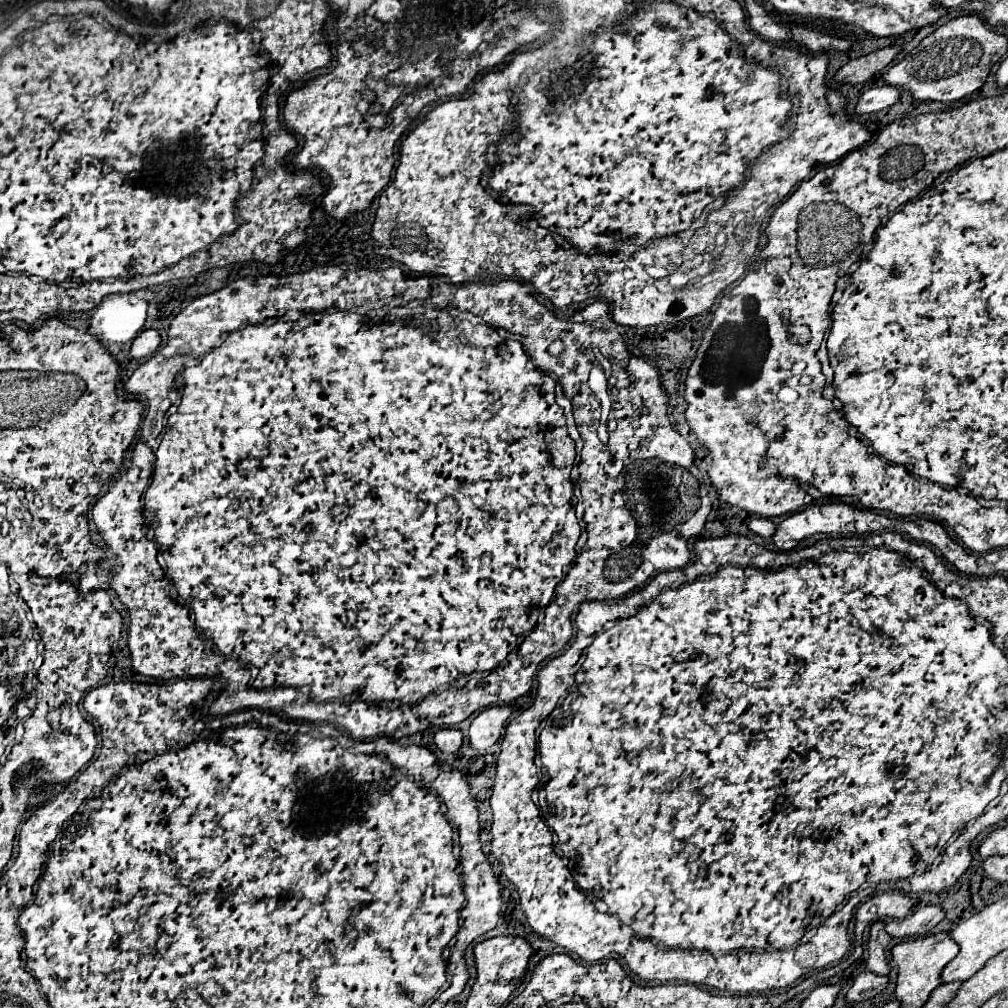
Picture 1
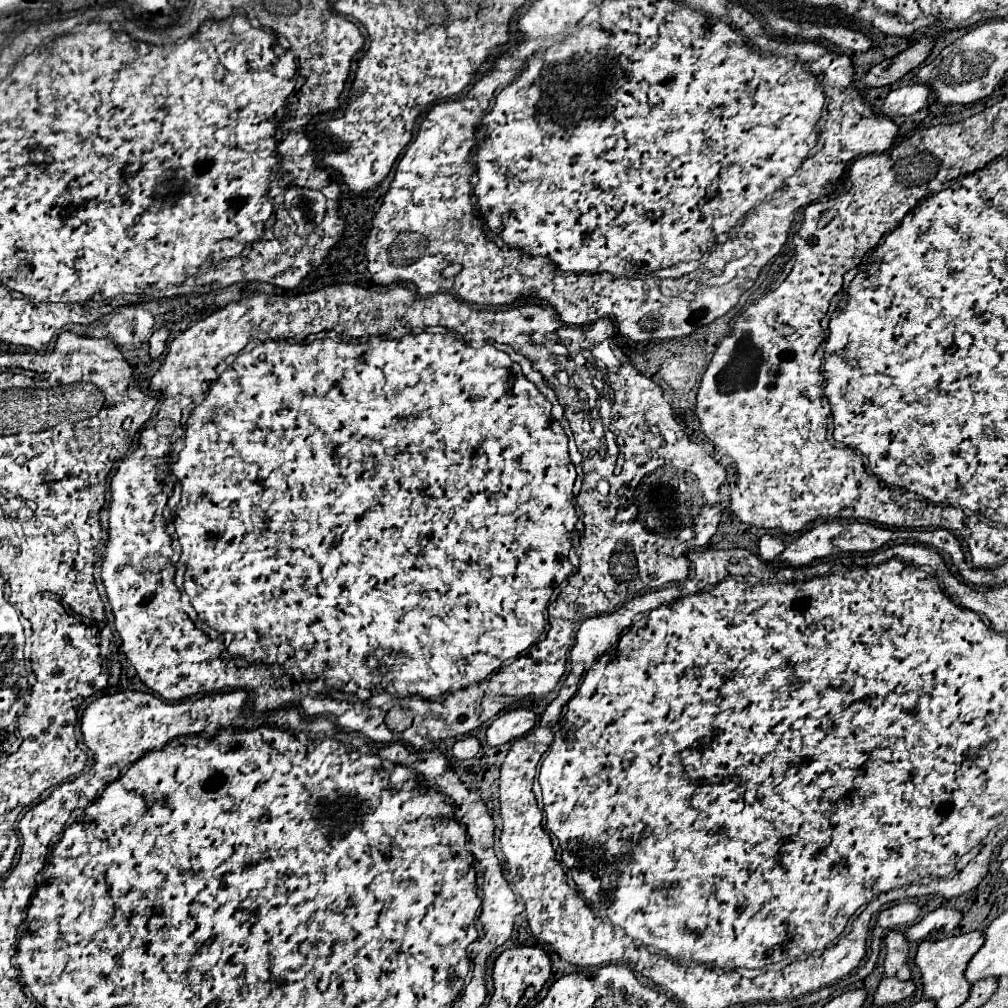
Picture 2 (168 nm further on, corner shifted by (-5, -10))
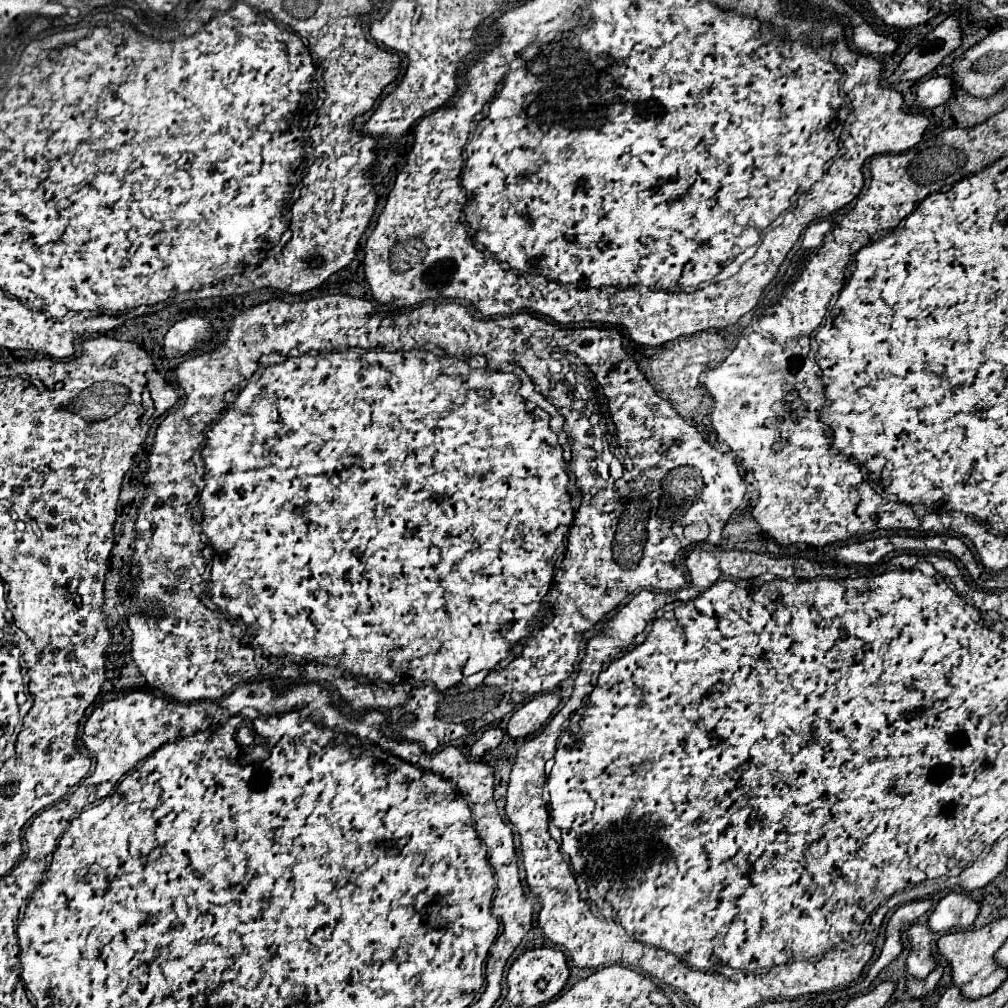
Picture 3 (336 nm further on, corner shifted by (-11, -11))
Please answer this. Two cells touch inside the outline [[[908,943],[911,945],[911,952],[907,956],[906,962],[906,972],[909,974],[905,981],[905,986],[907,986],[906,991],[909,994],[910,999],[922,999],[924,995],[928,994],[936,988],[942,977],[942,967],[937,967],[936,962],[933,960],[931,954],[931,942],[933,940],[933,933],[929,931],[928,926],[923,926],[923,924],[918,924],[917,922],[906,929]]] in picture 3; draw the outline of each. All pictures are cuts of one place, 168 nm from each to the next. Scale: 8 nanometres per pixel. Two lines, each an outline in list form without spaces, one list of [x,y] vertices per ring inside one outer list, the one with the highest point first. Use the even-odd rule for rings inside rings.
[[[917,922],[908,927],[906,933],[908,943],[911,945],[911,952],[906,960],[906,972],[916,980],[923,980],[937,967],[931,954],[934,935],[928,926]]]
[[[936,967],[936,969],[923,980],[916,980],[916,978],[912,978],[912,976],[907,976],[905,986],[907,986],[906,991],[910,999],[921,1000],[929,991],[934,990],[942,977],[942,971],[942,967]]]

